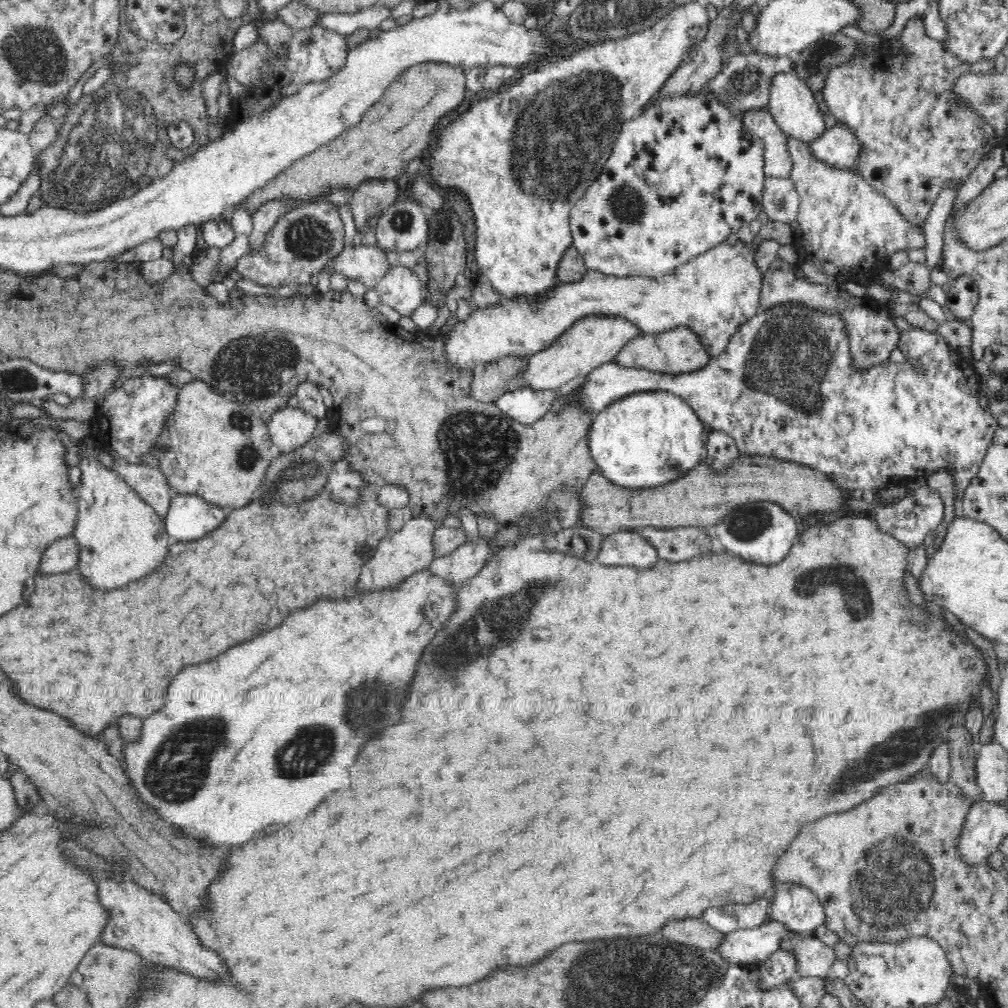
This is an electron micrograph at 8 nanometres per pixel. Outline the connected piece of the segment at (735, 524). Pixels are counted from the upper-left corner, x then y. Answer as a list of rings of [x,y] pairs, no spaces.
[[[768,501],[745,502],[732,509],[716,524],[720,549],[730,551],[752,563],[779,563],[792,548],[803,526],[798,518],[782,505]]]

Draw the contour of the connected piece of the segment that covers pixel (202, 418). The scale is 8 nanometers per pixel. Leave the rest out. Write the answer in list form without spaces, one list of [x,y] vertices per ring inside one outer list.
[[[195,379],[178,388],[173,409],[165,416],[149,453],[158,460],[158,468],[173,493],[195,494],[228,510],[239,509],[246,506],[250,498],[256,498],[277,452],[271,444],[267,423],[260,415]]]

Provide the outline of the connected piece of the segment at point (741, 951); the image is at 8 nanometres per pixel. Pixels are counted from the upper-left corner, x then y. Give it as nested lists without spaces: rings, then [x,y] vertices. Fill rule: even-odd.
[[[770,919],[764,922],[762,926],[754,928],[752,930],[735,930],[734,932],[725,934],[718,943],[718,946],[714,950],[720,959],[724,959],[726,963],[754,963],[756,966],[758,964],[764,963],[774,951],[778,951],[778,941],[784,935],[800,935],[797,933],[792,933],[787,930],[785,926],[782,926],[779,922]]]

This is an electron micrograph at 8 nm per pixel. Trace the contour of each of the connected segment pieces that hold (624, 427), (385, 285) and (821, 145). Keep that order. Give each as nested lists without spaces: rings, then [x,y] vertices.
[[[666,391],[638,392],[620,398],[620,400],[612,402],[612,404],[608,405],[604,410],[595,414],[594,420],[592,420],[592,426],[590,426],[590,453],[592,453],[594,461],[598,463],[598,471],[611,480],[611,482],[620,484],[621,486],[626,486],[627,488],[649,489],[678,480],[677,478],[682,478],[692,467],[700,464],[700,461],[706,455],[705,447],[706,436],[704,436],[704,423],[696,414],[696,411],[694,411],[694,409],[688,405],[684,399]]]
[[[399,265],[392,267],[374,289],[380,295],[381,303],[396,310],[400,316],[410,316],[423,300],[423,287],[418,276],[408,268]]]
[[[835,124],[808,145],[818,159],[824,159],[836,167],[857,167],[862,154],[860,137],[856,137],[856,131],[846,124]]]

